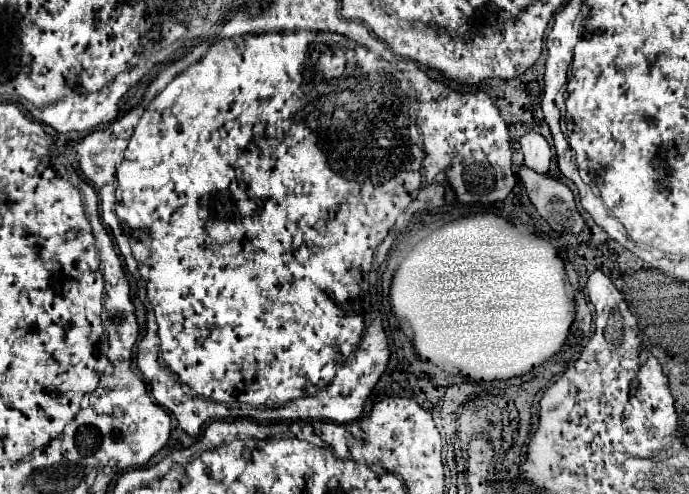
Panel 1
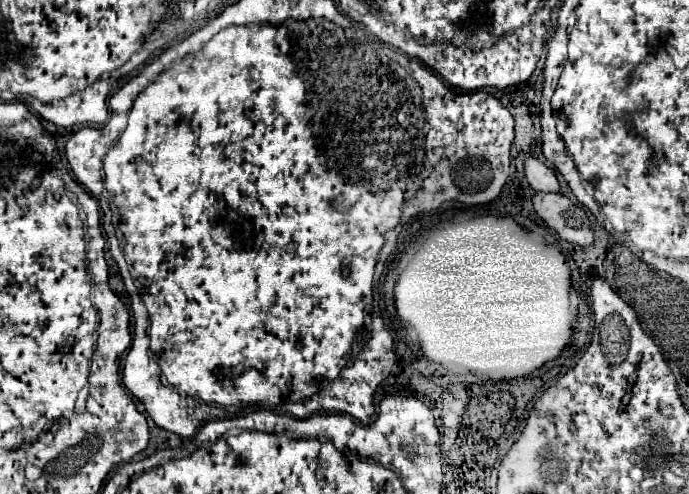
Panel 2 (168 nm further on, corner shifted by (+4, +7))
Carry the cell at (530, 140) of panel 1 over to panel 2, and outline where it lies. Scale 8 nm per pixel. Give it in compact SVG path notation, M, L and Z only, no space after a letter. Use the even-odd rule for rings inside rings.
M527 156L527 160L525 160L525 176L527 176L529 186L533 190L541 190L541 192L557 192L559 190L555 170L551 166L545 166L545 162L541 162L535 156Z

